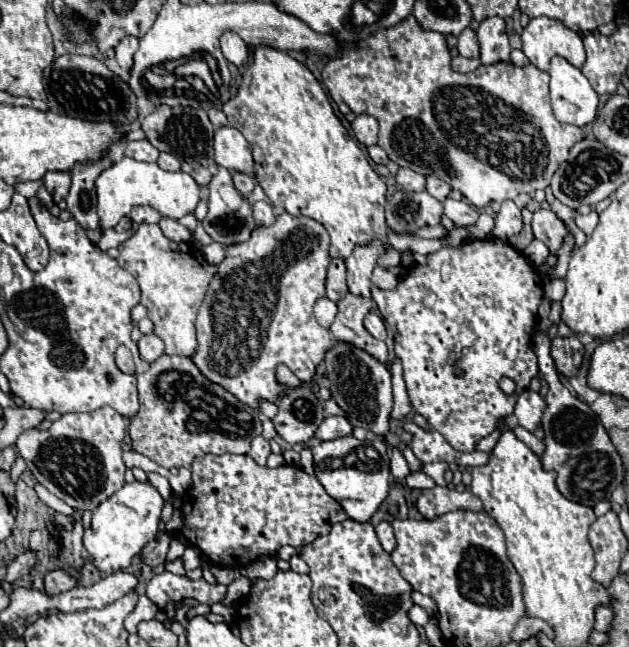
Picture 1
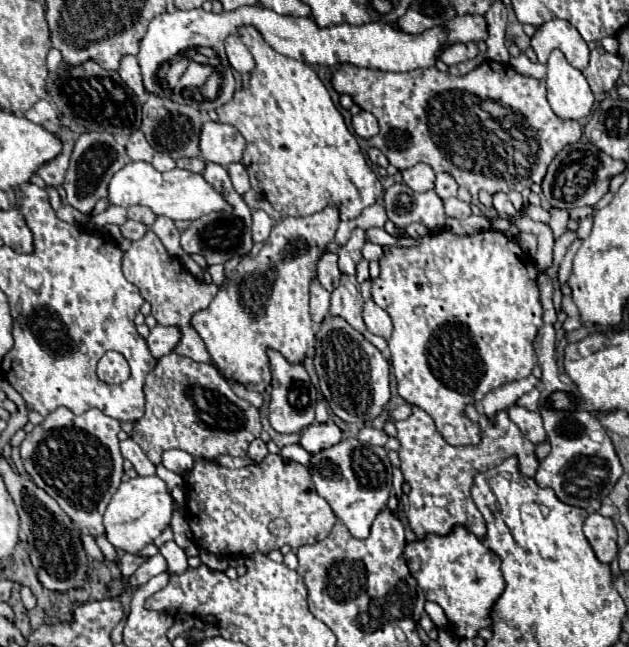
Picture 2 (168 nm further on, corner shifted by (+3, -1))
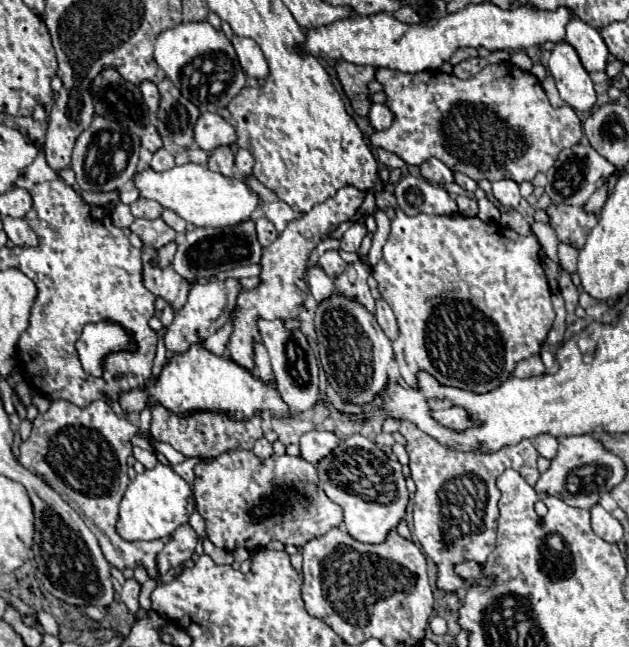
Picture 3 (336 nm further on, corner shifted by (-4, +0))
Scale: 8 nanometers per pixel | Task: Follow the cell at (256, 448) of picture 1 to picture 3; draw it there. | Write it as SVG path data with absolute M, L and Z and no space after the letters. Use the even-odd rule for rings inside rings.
M262 437L262 439L256 441L256 445L254 445L252 451L254 451L256 457L260 457L260 459L268 459L268 457L272 455L272 445Z

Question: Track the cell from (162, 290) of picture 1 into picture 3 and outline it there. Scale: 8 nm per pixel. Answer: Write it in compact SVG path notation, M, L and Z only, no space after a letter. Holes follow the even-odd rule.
M144 247L142 249L142 259L144 259L144 285L156 295L164 297L176 311L186 303L190 283L186 279L180 279L172 267L154 267L152 257L156 255L154 249Z

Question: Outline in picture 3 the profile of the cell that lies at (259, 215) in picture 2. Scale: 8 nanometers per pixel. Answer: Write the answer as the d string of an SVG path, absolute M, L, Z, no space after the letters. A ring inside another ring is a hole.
M266 217L256 219L256 235L258 235L258 241L260 241L262 247L268 247L270 243L274 243L278 239L274 225Z

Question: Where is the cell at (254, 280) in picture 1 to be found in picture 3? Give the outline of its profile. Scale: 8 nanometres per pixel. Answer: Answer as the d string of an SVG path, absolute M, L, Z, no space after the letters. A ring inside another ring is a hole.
M346 185L342 187L334 197L326 199L324 203L314 205L312 211L304 213L300 219L290 221L288 227L284 229L284 233L270 245L264 249L262 255L262 283L252 289L252 291L242 291L240 299L232 311L234 317L234 333L230 337L228 343L228 355L232 355L232 359L236 359L236 363L244 363L244 367L252 367L254 369L254 351L252 351L252 343L260 341L260 333L256 327L256 319L284 319L284 323L288 323L288 327L300 327L298 321L298 311L304 303L306 291L308 291L308 283L306 283L306 261L310 257L310 251L322 241L326 239L340 223L348 221L362 205L364 201L364 191Z

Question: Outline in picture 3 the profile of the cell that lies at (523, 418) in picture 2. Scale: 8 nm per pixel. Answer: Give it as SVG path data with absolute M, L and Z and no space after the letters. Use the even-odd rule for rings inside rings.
M538 435L536 439L532 439L532 443L534 443L536 451L538 451L542 457L546 457L546 459L550 459L550 461L556 457L558 441L552 439L550 435Z

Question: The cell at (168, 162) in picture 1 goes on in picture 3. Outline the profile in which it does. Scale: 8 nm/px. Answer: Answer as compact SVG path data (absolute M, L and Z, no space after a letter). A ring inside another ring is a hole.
M158 149L150 161L150 169L154 171L166 171L174 167L174 155L168 153L166 149Z

